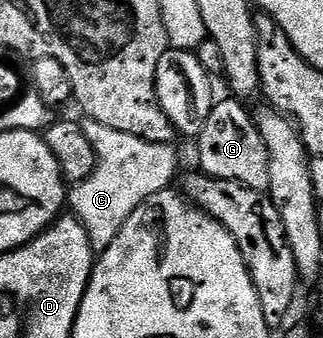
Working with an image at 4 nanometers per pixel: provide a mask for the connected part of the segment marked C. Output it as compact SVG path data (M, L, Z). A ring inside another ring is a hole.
M90 119L83 121L84 133L90 140L90 146L96 151L96 169L90 178L71 185L66 192L66 204L71 215L75 216L86 230L90 238L90 246L93 253L99 254L108 249L118 238L118 230L126 226L126 218L146 202L154 194L158 194L164 188L173 187L172 179L176 176L176 148L170 144L158 142L146 142L146 138L134 138L134 134L122 134L122 130L110 130L110 126L102 126L102 122L94 122Z

